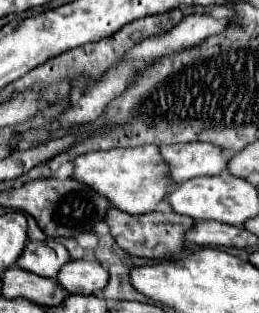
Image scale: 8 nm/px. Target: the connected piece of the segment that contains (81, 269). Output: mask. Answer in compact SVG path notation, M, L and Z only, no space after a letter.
M71 260L57 276L57 284L69 294L99 294L109 280L109 272L95 260Z

